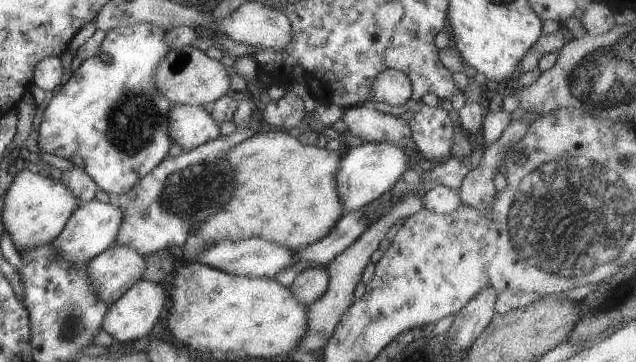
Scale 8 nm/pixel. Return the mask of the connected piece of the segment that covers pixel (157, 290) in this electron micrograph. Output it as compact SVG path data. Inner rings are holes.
M140 278L123 296L119 296L113 304L107 306L107 312L101 322L101 329L119 343L137 341L141 336L150 335L153 324L157 322L159 314L167 302L166 288L166 283L153 284L153 282L147 282Z

